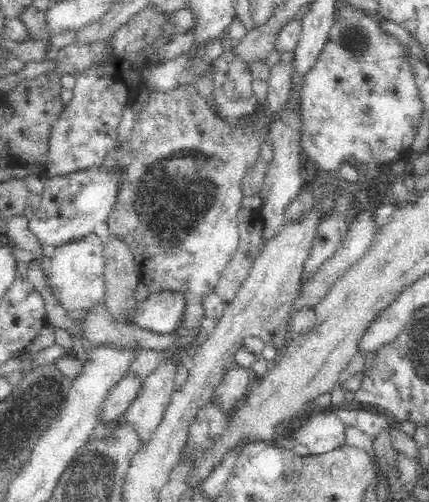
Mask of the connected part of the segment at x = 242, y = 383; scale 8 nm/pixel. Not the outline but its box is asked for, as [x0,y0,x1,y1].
[214,364,253,414]

